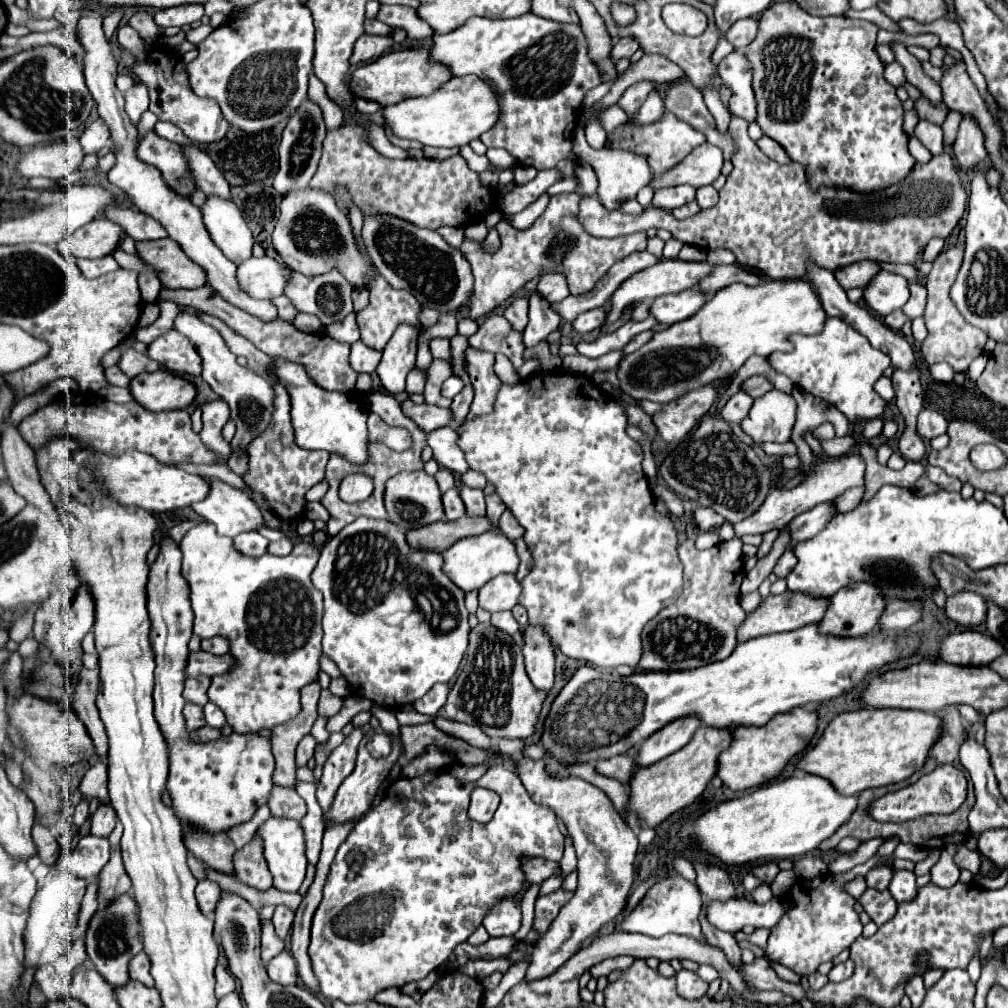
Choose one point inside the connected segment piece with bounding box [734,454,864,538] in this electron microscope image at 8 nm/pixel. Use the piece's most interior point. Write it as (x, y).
(828, 478)

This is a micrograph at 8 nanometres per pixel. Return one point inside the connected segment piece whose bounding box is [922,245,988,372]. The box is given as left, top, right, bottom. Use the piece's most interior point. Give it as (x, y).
(950, 339)

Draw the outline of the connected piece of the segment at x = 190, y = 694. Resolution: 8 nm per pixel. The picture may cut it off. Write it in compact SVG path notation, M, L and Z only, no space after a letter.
M188 676L184 686L184 700L204 706L208 702L206 690L210 686L210 676Z

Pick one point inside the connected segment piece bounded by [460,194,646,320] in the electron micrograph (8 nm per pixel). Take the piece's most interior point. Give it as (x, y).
(556, 242)

